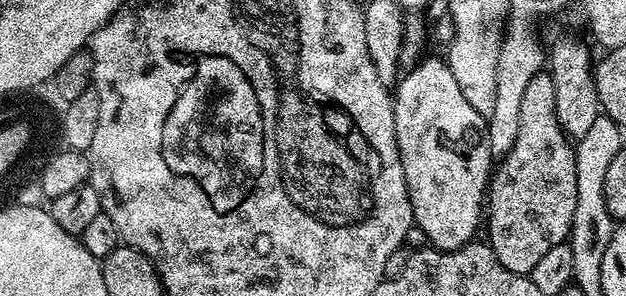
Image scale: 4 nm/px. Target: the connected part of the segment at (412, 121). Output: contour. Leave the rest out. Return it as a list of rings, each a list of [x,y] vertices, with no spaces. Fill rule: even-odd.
[[[442,58],[427,59],[416,62],[410,68],[411,71],[398,80],[397,86],[393,91],[393,102],[395,104],[395,132],[397,133],[397,149],[401,157],[401,169],[405,169],[405,185],[409,189],[409,201],[413,205],[413,217],[415,227],[423,230],[423,235],[428,239],[430,246],[436,251],[455,251],[458,247],[464,247],[466,243],[472,242],[476,238],[475,230],[480,230],[481,220],[485,215],[485,196],[493,174],[493,156],[490,151],[489,141],[487,140],[487,119],[469,101],[465,101],[461,88],[457,85],[453,73],[448,69],[446,62]]]

